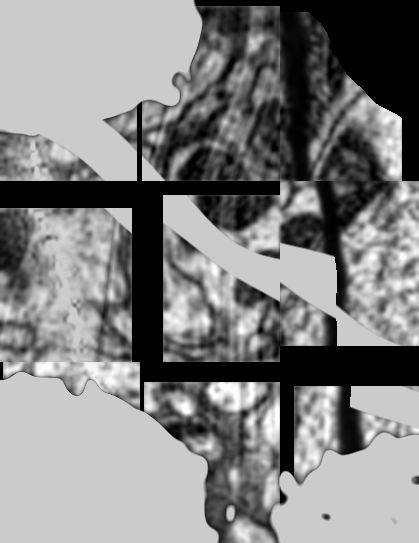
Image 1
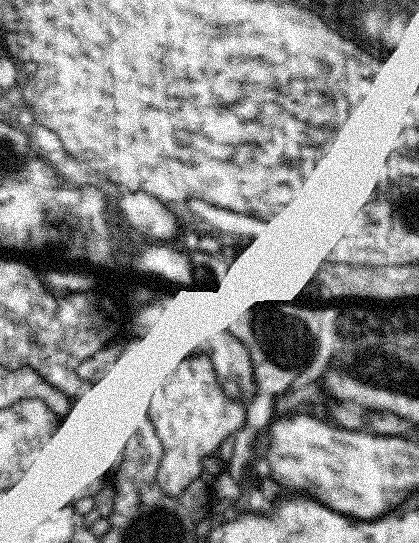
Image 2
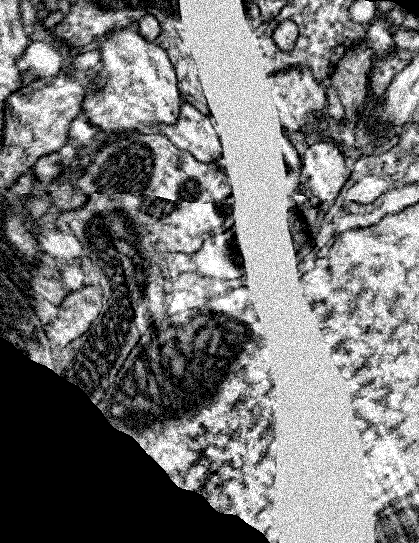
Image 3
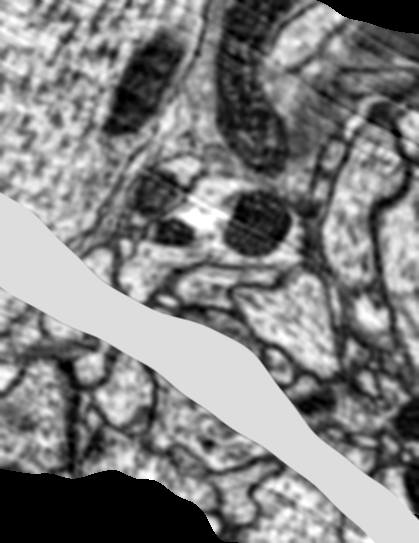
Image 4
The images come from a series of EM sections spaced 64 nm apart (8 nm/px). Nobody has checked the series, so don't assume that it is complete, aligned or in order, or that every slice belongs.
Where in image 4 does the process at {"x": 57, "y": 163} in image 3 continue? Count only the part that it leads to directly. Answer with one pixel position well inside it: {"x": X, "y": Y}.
{"x": 322, "y": 190}

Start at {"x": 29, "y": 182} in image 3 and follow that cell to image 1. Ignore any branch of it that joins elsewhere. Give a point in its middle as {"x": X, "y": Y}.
{"x": 236, "y": 83}

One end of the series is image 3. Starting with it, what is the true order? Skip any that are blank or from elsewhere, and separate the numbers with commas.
3, 1, 4, 2

